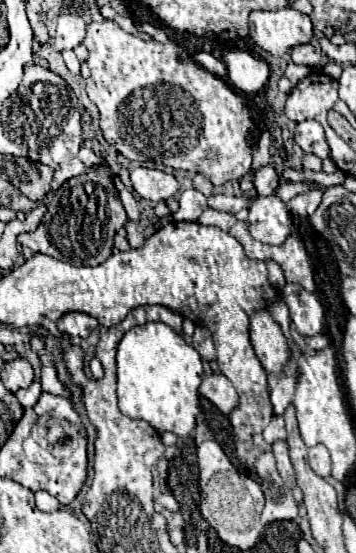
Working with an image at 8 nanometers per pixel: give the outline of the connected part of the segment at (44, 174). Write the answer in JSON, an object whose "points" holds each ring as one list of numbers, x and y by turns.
{"points":[[16,158,16,164,26,172,28,180,30,180,30,186,32,186,30,198,36,202,44,200,46,192,50,190,50,180,52,180,54,170,50,166,44,166,40,162,32,162,26,158]]}

